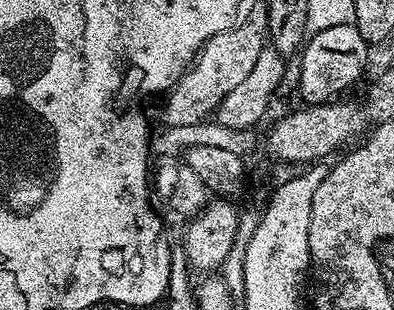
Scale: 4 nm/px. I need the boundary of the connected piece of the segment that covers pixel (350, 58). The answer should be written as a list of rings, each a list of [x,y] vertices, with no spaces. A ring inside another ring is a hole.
[[[353,23],[332,26],[327,30],[312,35],[302,45],[300,62],[300,82],[297,96],[304,105],[329,104],[342,97],[350,84],[355,84],[367,68],[369,45],[361,38]]]

